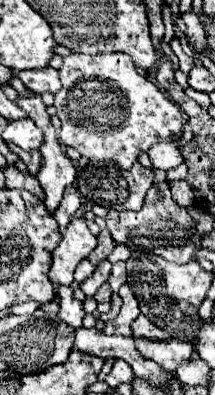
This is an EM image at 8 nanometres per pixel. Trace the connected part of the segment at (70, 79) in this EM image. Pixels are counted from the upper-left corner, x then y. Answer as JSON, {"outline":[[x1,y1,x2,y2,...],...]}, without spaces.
{"outline":[[72,52,64,58,58,72,62,88,54,96,54,106,62,120,60,140,76,148,84,158,110,160,122,170,130,170,140,152,146,152,158,142,180,138,182,110,154,82,138,74,128,54,88,56]]}

